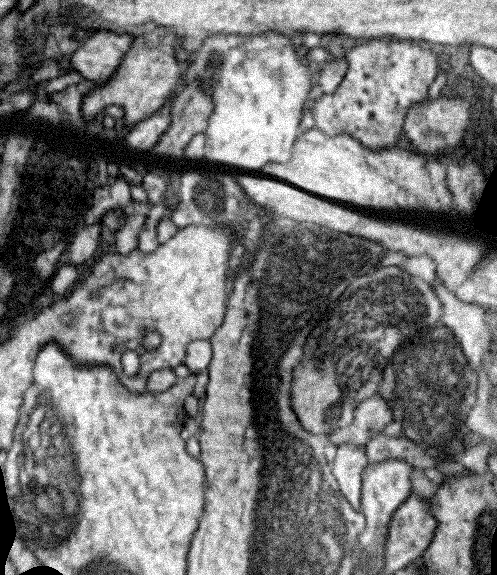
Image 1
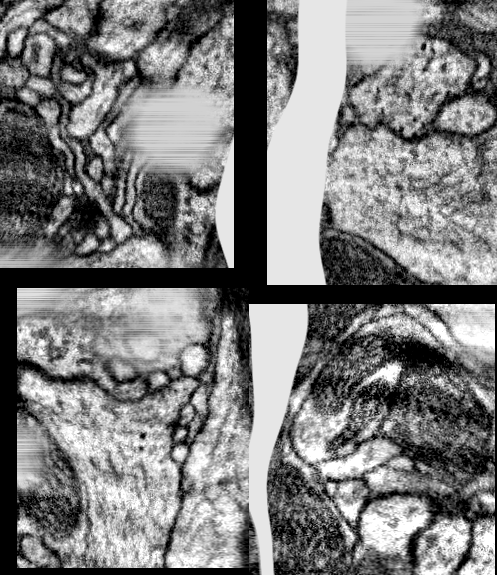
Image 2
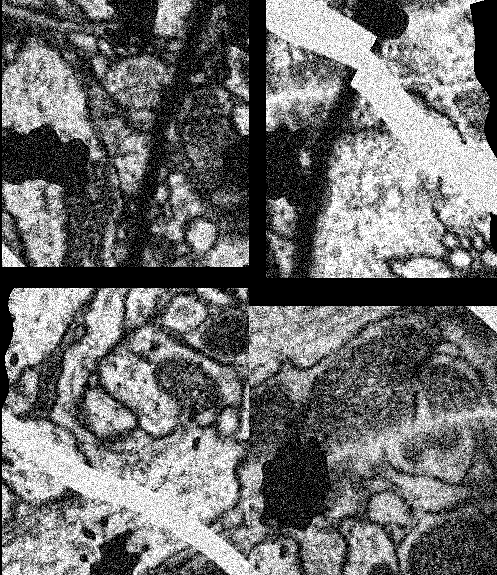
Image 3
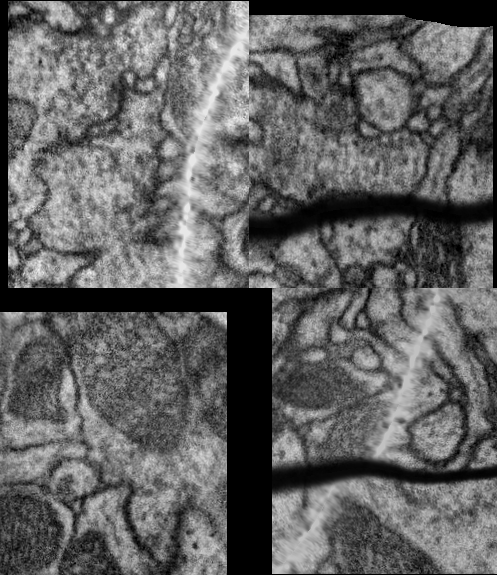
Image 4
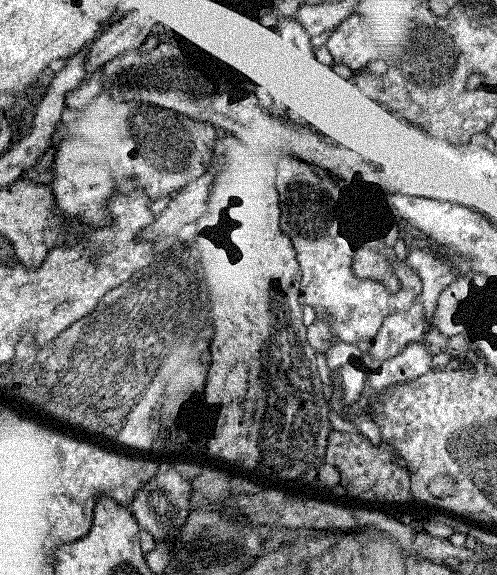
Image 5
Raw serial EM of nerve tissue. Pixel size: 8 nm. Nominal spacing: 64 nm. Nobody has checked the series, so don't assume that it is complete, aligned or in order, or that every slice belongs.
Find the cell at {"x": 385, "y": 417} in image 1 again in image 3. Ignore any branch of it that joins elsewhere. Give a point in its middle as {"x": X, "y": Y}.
{"x": 425, "y": 494}

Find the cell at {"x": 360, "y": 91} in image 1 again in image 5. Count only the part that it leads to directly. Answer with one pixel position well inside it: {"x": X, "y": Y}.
{"x": 145, "y": 146}

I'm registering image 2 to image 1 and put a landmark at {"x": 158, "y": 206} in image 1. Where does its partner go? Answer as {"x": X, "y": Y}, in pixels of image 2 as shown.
{"x": 116, "y": 208}

